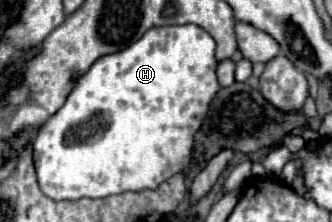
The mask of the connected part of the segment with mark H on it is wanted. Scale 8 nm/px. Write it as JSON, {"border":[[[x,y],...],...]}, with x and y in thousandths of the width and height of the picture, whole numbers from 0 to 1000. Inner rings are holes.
{"border":[[[584,104],[548,113],[548,122],[458,122],[452,140],[440,140],[440,158],[428,158],[428,176],[416,176],[416,194],[398,194],[392,212],[373,212],[367,230],[355,230],[355,248],[307,248],[307,266],[295,266],[295,284],[283,284],[283,302],[271,302],[271,320],[259,320],[259,338],[247,338],[217,419],[199,437],[199,464],[133,554],[133,572],[114,590],[114,608],[96,635],[102,662],[102,752],[108,752],[108,788],[114,788],[114,824],[120,851],[133,860],[133,878],[145,878],[151,896],[169,905],[229,905],[229,896],[301,896],[301,887],[325,887],[325,878],[355,878],[355,869],[380,869],[380,860],[434,860],[434,851],[476,851],[500,806],[512,806],[530,779],[554,779],[560,770],[560,734],[572,734],[572,662],[584,662],[584,590],[596,590],[596,572],[608,572],[608,554],[620,545],[633,464],[645,446],[645,428],[663,410],[663,374],[651,347],[651,302],[657,302],[657,266],[645,248],[651,230],[651,194],[645,176],[633,176],[633,158],[620,158],[620,140]],[[283,509],[301,509],[313,581],[253,635],[229,635],[217,644],[205,617],[211,581],[229,563],[247,563],[259,545],[271,545],[283,527]]]}

